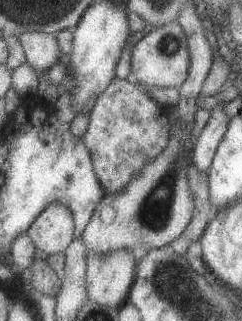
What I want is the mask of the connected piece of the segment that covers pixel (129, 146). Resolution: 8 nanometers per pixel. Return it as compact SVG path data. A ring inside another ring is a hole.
M114 78L98 95L91 110L90 123L81 141L90 151L93 167L102 188L108 193L122 191L135 176L140 174L142 167L157 157L167 146L171 125L168 121L169 112L151 94L149 87L135 82L132 78Z

